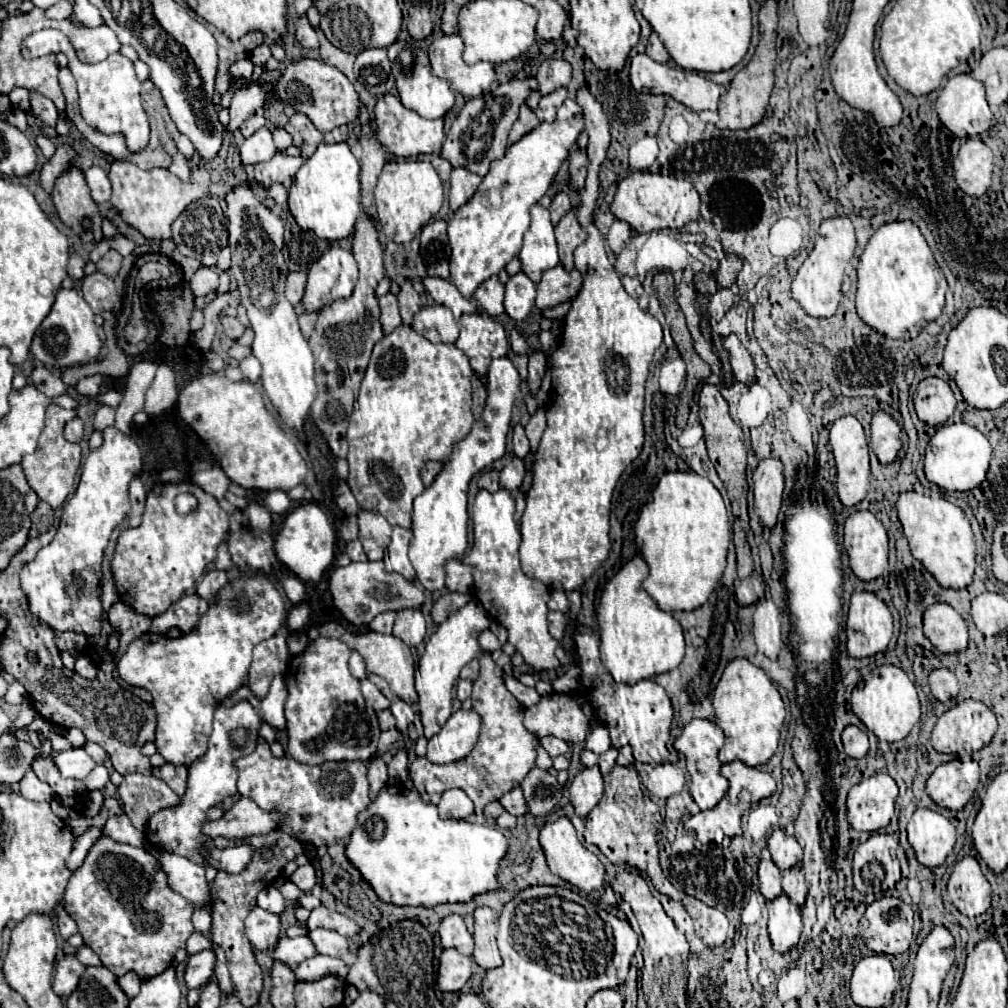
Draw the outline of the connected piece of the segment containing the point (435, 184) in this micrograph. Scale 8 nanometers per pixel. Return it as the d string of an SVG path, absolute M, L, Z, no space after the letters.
M411 159L389 161L383 167L375 185L375 205L381 231L396 243L411 242L421 231L421 227L429 223L429 219L443 205L441 179L429 161L411 161Z

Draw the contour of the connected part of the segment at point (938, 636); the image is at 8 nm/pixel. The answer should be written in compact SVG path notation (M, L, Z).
M933 603L923 615L925 637L943 653L963 651L967 647L967 625L963 617L947 603Z

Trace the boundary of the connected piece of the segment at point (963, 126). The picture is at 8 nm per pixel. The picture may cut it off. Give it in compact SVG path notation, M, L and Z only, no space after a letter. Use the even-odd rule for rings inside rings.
M959 73L955 77L951 77L943 91L939 93L937 101L935 101L935 109L939 113L939 119L941 123L951 131L955 133L957 137L975 137L983 131L987 131L991 127L991 119L993 119L993 113L987 105L987 99L985 99L985 87L981 81L973 79L971 75L967 73Z

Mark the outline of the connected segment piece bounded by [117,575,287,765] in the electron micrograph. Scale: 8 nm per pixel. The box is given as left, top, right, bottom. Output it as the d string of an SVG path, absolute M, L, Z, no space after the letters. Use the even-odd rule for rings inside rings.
M237 577L219 591L217 601L189 635L169 639L165 635L143 633L129 643L117 663L117 671L129 685L143 687L151 693L157 711L155 747L167 763L191 765L205 753L215 707L243 685L253 647L275 635L283 625L285 611L283 595L269 577Z

